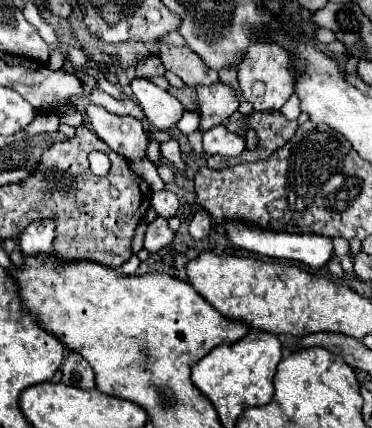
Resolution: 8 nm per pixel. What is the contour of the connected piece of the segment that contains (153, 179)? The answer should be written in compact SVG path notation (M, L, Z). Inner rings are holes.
M146 159L146 161L128 161L132 173L138 173L138 177L144 177L144 181L148 181L148 185L152 187L152 191L162 191L164 183L156 171L156 167Z

